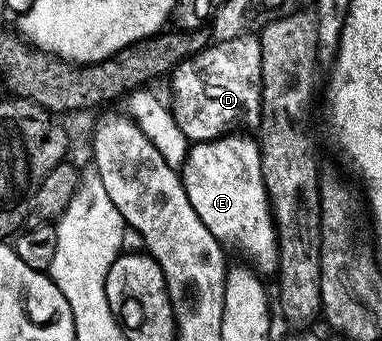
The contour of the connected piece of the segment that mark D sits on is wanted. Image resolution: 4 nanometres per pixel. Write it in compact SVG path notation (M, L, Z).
M245 33L242 37L210 43L203 51L191 55L191 59L183 59L172 71L171 108L175 123L179 123L191 143L213 141L238 127L256 130L261 124L262 75L260 36Z

